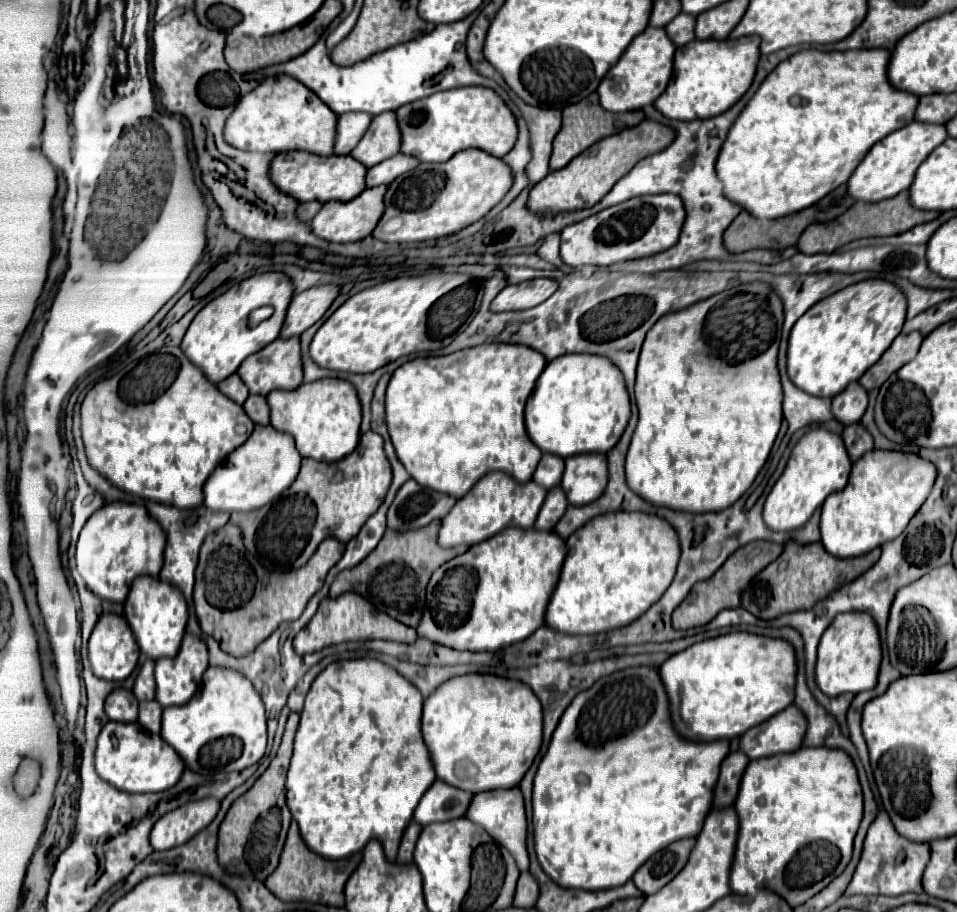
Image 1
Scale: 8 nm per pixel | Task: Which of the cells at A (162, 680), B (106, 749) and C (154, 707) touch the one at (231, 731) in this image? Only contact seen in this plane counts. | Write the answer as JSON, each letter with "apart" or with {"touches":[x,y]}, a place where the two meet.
{"A":{"touches":[192,696]},"B":{"touches":[173,748]},"C":{"touches":[161,720]}}

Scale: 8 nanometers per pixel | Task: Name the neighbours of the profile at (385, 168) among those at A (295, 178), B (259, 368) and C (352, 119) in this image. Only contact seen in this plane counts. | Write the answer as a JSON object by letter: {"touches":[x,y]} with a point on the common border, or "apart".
{"A":{"touches":[364,177]},"B":"apart","C":"apart"}

